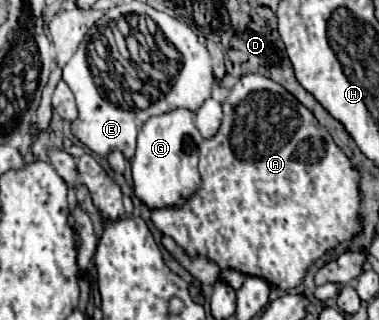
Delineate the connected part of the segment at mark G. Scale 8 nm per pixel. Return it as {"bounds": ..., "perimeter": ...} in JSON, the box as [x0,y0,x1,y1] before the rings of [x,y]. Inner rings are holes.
{"bounds":[132,109,202,209],"perimeter":[[[174,109],[170,113],[150,117],[144,127],[138,133],[138,147],[136,147],[136,157],[132,161],[132,181],[134,181],[134,195],[148,207],[148,209],[158,209],[158,207],[178,207],[178,203],[186,203],[194,191],[198,191],[200,175],[198,175],[198,147],[202,143],[202,135],[194,125],[194,113],[188,109]]]}

